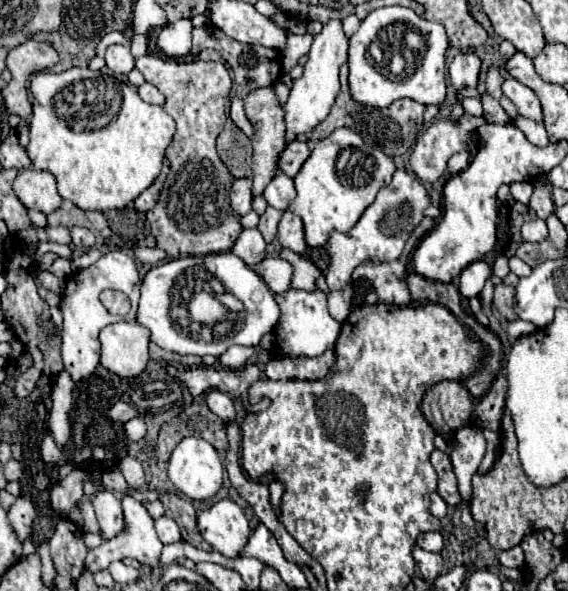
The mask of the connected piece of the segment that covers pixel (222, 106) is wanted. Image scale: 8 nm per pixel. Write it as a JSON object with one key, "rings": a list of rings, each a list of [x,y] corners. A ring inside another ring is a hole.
{"rings":[[[152,54],[138,58],[136,68],[144,74],[146,82],[154,84],[166,96],[162,108],[176,122],[176,134],[166,148],[170,174],[156,206],[148,212],[156,248],[164,250],[168,260],[228,252],[242,232],[240,216],[232,214],[228,204],[228,192],[234,178],[216,152],[216,138],[226,122],[226,100],[232,86],[230,74],[222,62],[184,62]]]}

